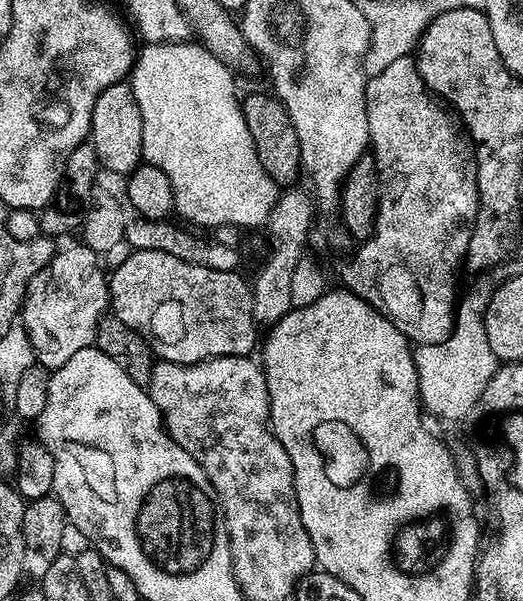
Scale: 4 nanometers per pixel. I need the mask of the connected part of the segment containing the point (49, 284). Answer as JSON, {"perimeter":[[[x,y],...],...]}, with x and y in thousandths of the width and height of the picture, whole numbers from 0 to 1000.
{"perimeter":[[[161,406],[136,409],[120,418],[115,414],[48,478],[40,536],[54,551],[55,562],[71,574],[65,584],[69,604],[86,609],[88,617],[99,619],[124,609],[145,586],[155,586],[184,571],[189,532],[201,527],[210,511],[207,458],[203,451],[193,449],[189,429],[191,424],[182,416]]]}

